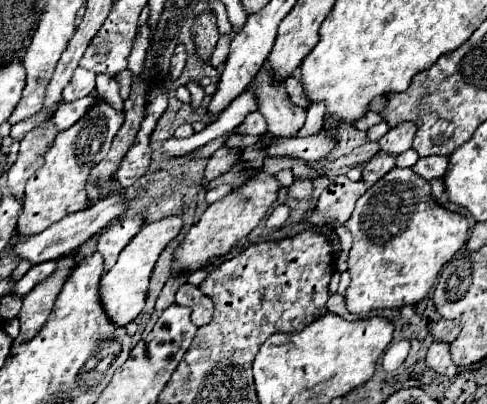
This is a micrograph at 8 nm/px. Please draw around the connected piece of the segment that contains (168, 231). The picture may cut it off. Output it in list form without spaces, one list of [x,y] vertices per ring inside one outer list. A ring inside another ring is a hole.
[[[167,216],[163,220],[145,224],[141,228],[141,232],[123,248],[115,266],[101,276],[99,298],[101,298],[101,306],[105,308],[105,314],[109,316],[109,322],[113,322],[117,326],[127,326],[129,322],[133,322],[139,316],[139,312],[145,306],[145,292],[149,288],[151,270],[153,270],[161,250],[179,234],[181,224],[183,224],[181,218],[177,218],[177,216]]]

